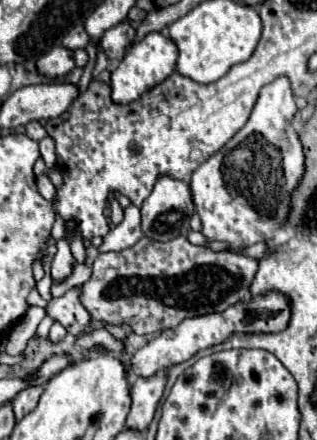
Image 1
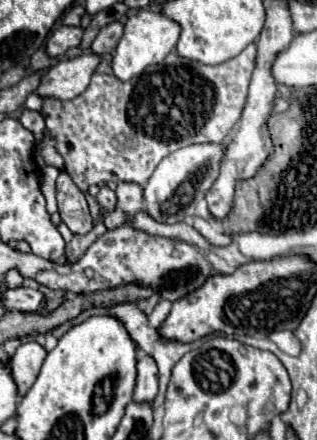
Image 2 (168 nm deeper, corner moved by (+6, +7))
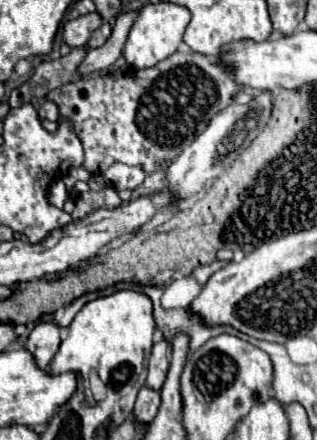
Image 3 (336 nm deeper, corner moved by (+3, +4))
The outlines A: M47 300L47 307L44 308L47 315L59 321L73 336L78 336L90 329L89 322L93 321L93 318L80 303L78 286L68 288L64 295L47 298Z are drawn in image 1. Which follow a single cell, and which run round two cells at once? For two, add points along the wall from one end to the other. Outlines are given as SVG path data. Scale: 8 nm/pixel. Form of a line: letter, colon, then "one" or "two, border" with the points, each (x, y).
A: one

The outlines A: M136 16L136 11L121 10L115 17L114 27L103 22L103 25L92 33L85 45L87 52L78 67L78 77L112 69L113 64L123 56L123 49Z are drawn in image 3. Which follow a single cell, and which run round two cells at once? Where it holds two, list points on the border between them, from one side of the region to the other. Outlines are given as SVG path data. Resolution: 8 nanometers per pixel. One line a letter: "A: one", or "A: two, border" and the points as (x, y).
A: two, border (112, 27), (110, 34), (102, 44), (87, 50)

